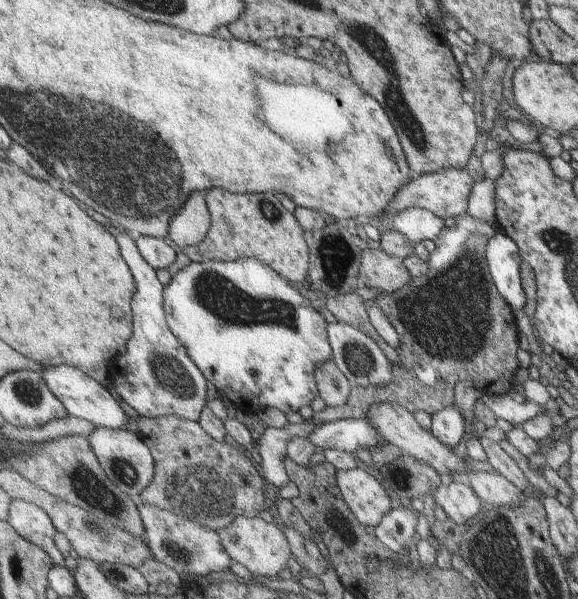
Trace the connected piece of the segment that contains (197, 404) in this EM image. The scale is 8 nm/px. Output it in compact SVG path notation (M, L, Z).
M117 225L111 227L111 231L115 231L115 239L119 239L119 243L123 243L123 257L130 265L131 271L135 271L135 279L139 279L139 291L135 291L135 303L131 303L132 315L135 315L135 335L131 335L128 343L127 353L119 356L115 363L110 366L110 377L113 379L111 383L118 395L135 410L141 417L161 417L162 415L175 414L181 419L189 419L189 421L198 421L201 410L205 407L205 379L203 374L199 373L198 367L195 367L190 356L186 354L186 348L171 333L168 323L165 323L166 317L163 317L161 309L161 283L157 281L155 271L145 263L143 257L137 249L135 238L125 228Z

